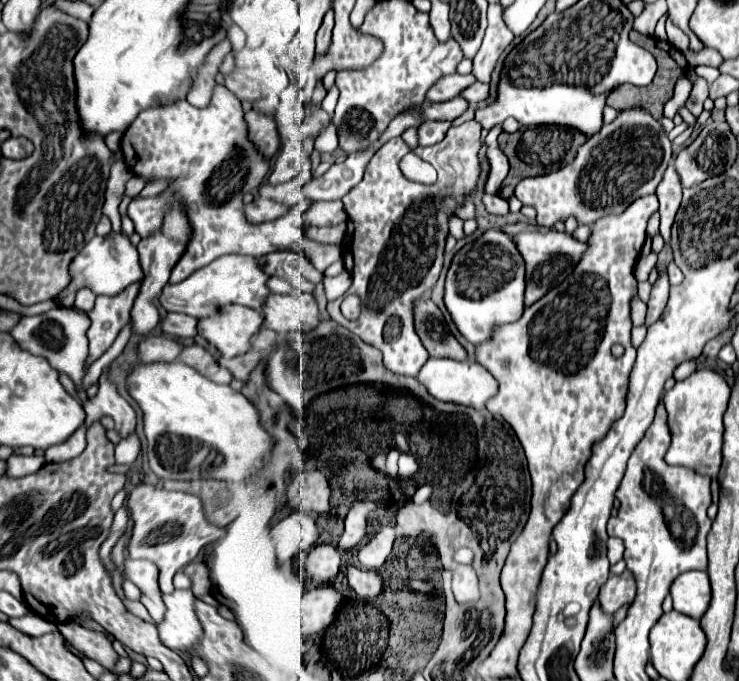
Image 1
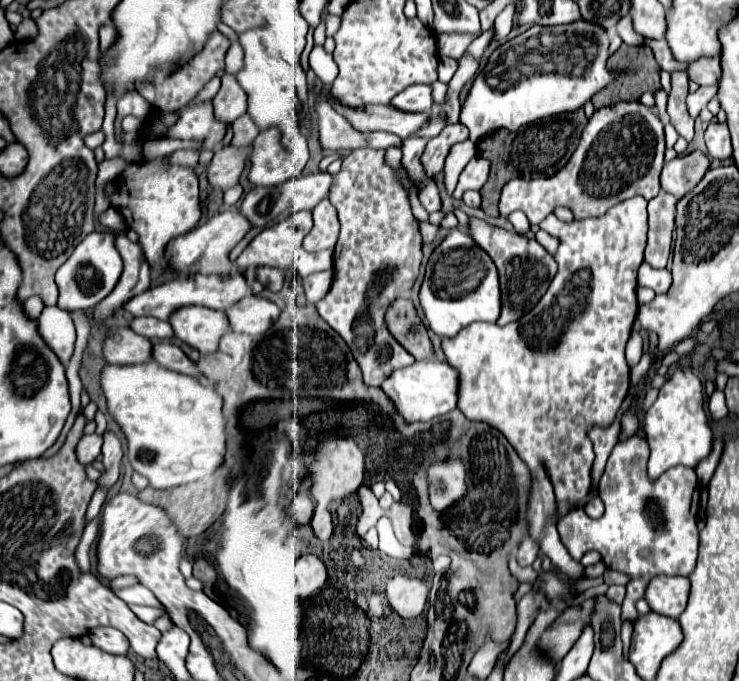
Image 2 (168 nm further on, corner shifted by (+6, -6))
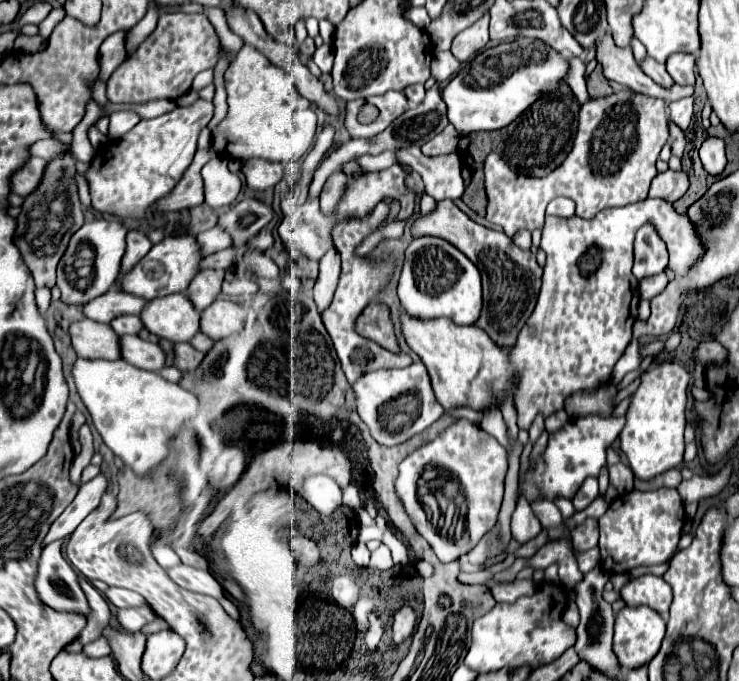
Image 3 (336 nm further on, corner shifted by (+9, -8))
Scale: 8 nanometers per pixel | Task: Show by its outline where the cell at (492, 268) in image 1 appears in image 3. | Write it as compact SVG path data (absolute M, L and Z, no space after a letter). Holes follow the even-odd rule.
M419 237L405 249L403 269L397 285L403 309L409 315L433 319L449 317L457 325L471 325L481 313L481 275L477 267L451 243L437 237Z

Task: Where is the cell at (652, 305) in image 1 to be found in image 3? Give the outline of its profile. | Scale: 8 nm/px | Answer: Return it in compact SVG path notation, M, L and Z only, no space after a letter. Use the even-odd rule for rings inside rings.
M651 225L637 231L635 237L635 265L633 275L641 281L663 273L667 267L667 247Z

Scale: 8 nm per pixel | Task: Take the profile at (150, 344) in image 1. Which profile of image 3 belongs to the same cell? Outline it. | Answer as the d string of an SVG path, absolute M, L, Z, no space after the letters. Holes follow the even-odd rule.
M89 319L69 325L71 347L83 359L119 359L119 337L107 323Z

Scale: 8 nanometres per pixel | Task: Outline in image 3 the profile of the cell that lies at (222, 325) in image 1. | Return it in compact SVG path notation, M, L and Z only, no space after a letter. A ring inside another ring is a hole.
M185 293L147 301L139 319L149 333L173 343L187 341L199 333L199 311L195 311Z

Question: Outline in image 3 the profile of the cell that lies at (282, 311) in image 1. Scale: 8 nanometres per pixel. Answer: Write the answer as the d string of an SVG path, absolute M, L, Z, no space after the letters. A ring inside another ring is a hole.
M215 301L201 313L199 329L209 339L219 341L227 335L233 335L241 329L241 323L249 317L249 309L233 301Z

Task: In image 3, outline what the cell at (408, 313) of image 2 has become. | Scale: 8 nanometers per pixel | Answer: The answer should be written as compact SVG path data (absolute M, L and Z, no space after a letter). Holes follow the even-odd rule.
M371 301L355 321L355 331L359 331L359 335L363 335L365 339L375 341L383 349L391 353L399 353L399 345L397 345L389 311L385 305Z

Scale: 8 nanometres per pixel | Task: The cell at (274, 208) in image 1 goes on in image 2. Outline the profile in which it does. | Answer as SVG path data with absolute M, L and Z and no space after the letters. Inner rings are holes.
M236 209L236 211L222 211L210 217L206 223L198 225L186 235L180 235L170 243L170 269L178 269L178 275L188 275L188 273L228 273L232 263L228 261L228 253L254 229L254 225Z

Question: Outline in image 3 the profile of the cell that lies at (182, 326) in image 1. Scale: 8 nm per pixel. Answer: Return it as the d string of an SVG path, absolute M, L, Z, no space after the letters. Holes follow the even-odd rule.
M121 315L121 317L115 317L111 323L111 329L117 333L117 335L137 335L143 325L139 321L137 315Z

